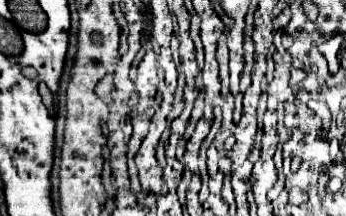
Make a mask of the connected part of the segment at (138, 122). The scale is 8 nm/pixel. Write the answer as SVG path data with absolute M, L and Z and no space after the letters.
M148 108L142 115L131 119L133 126L133 134L128 143L127 165L130 175L138 176L138 169L135 164L135 156L140 148L141 142L147 135L150 120L155 113L154 108Z

